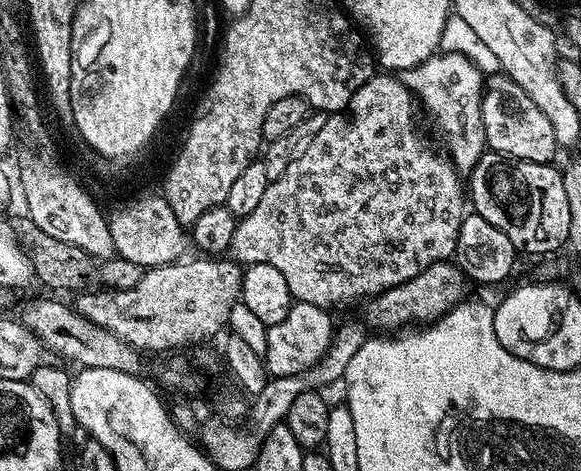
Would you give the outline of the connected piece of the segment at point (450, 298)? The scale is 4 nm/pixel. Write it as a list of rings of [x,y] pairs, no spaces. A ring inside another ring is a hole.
[[[457,262],[433,263],[412,281],[373,296],[365,304],[365,307],[367,306],[365,322],[371,328],[379,327],[382,330],[379,332],[382,333],[394,333],[411,325],[429,325],[440,316],[447,315],[456,304],[467,298],[466,286],[468,286],[466,274],[458,267]]]

